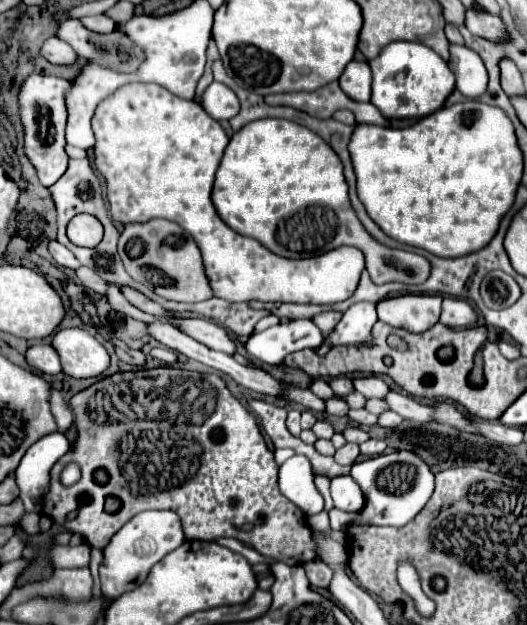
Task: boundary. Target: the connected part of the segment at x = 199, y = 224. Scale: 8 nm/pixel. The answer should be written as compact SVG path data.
M126 84L116 90L110 98L98 104L92 118L96 134L96 168L108 182L108 202L114 222L148 222L150 218L166 218L178 222L186 232L194 236L202 250L206 274L214 286L214 296L230 302L294 302L294 304L336 304L348 300L364 270L362 252L354 246L340 246L326 254L312 258L284 258L270 252L258 240L234 232L224 224L210 200L216 168L228 146L224 128L206 114L206 110L194 102L184 100L156 84Z

